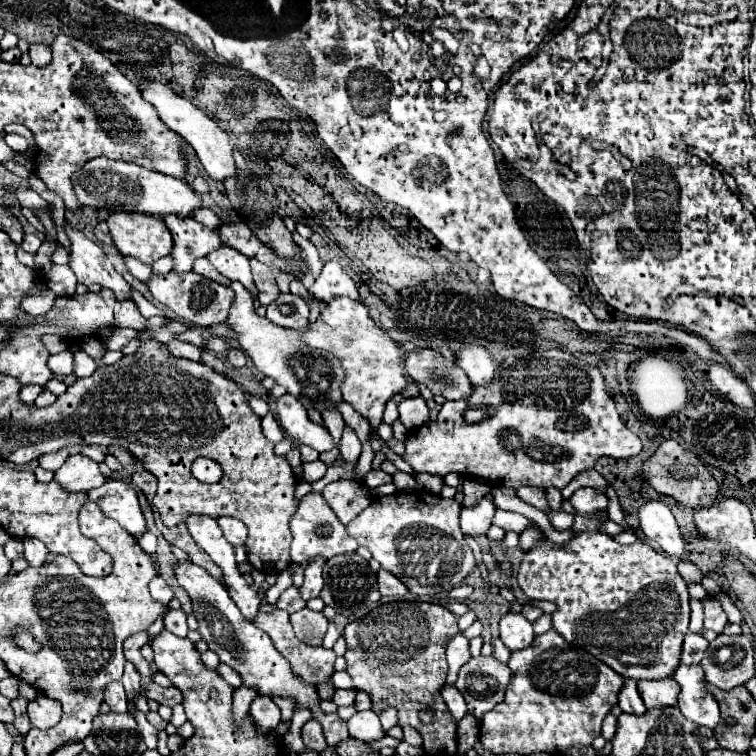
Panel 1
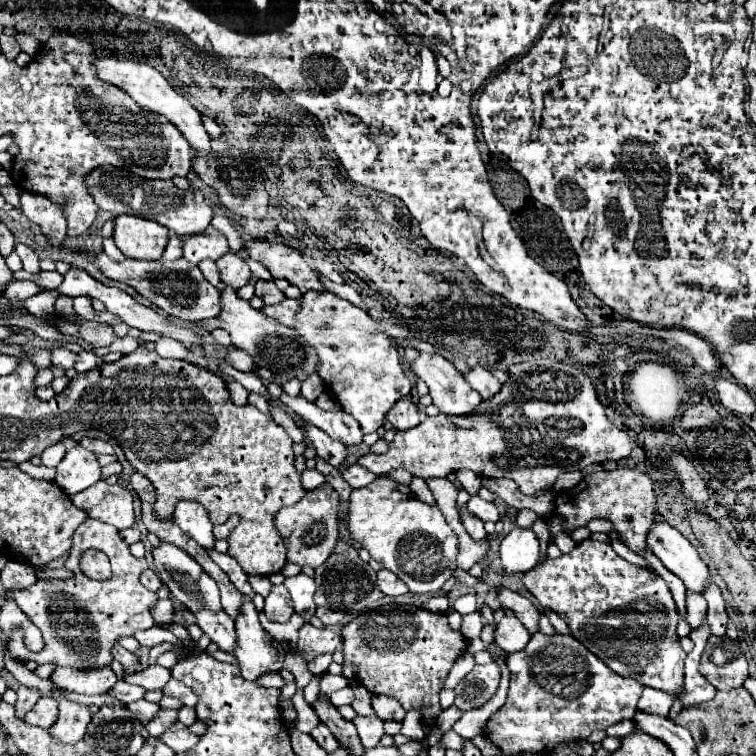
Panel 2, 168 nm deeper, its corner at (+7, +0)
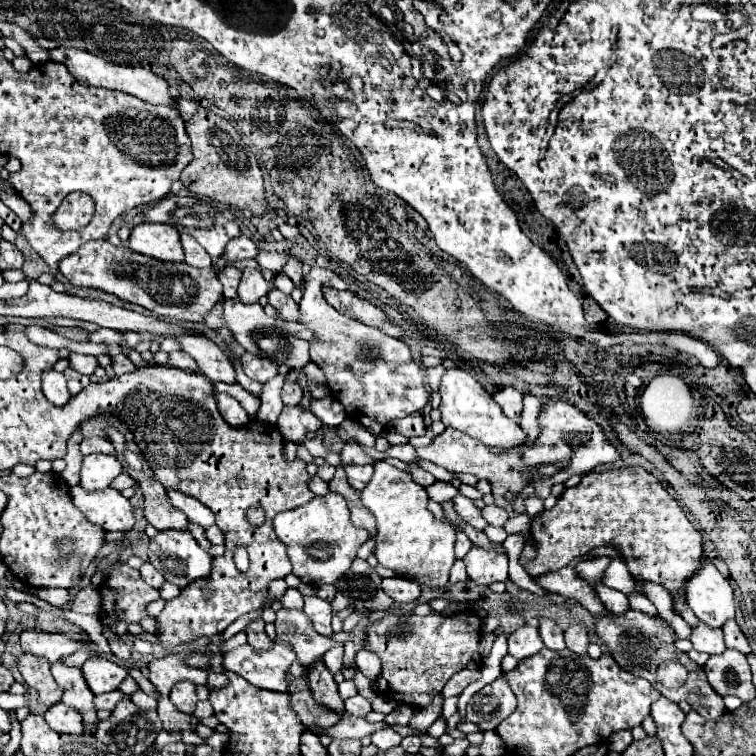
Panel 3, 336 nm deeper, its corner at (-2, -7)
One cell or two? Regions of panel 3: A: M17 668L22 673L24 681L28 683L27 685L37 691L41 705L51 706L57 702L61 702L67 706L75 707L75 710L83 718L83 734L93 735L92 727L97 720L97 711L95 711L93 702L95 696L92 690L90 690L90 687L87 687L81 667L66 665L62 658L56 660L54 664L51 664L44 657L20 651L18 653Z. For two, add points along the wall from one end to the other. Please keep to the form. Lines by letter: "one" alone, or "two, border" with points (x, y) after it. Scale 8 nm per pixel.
A: two, border (51, 664), (50, 673), (62, 690), (61, 701)

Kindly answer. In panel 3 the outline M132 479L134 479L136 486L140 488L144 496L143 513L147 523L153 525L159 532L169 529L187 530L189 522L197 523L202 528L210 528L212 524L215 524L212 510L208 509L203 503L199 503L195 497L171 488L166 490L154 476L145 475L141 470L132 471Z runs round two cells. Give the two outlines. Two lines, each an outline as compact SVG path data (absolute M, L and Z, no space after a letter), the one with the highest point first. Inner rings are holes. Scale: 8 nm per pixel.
M141 470L132 471L132 479L144 496L143 513L147 523L159 532L169 529L187 530L189 521L186 515L170 504L167 490L162 483Z
M171 488L167 490L167 495L170 498L170 504L182 511L189 522L197 523L202 528L210 528L212 524L215 524L212 510L208 509L203 503L199 503L195 497Z

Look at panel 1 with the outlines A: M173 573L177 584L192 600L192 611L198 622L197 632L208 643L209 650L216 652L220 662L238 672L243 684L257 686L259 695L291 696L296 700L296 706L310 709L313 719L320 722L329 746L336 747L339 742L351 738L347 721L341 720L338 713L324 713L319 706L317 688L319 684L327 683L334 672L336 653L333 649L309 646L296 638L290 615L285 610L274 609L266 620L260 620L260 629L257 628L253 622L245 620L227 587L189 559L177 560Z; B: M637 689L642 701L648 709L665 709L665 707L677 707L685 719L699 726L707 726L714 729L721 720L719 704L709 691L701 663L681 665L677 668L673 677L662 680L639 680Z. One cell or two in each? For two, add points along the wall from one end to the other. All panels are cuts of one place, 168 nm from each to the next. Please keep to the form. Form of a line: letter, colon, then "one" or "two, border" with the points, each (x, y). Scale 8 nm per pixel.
A: two, border (260, 629), (267, 634), (275, 649), (286, 660), (288, 666), (305, 683), (317, 687)
B: two, border (673, 677), (672, 679), (680, 689), (676, 700), (677, 706)

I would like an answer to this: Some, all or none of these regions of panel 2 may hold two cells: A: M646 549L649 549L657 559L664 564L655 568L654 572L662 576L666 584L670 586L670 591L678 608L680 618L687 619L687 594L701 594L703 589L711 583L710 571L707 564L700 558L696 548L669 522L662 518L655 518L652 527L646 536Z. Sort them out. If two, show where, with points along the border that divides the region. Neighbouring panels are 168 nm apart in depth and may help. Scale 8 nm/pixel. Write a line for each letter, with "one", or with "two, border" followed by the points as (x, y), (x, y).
A: two, border (664, 564), (684, 584), (688, 592)

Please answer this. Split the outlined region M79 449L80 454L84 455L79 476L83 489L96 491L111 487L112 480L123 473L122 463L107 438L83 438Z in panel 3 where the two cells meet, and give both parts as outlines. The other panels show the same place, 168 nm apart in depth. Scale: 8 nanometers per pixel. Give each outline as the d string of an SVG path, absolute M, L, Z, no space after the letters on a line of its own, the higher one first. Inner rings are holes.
M89 437L83 438L79 445L80 454L91 455L91 454L106 454L115 455L114 446L108 441L107 438L102 437Z
M85 455L82 461L79 484L87 491L102 490L111 487L112 480L123 473L122 463L115 455Z

